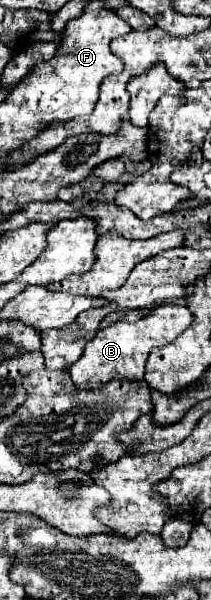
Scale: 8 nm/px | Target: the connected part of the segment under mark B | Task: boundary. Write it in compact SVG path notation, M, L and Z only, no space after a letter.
M168 303L156 307L148 317L142 317L136 323L118 321L106 329L100 329L96 337L88 341L82 357L68 369L74 385L76 387L88 385L88 389L94 389L94 385L100 387L112 379L130 379L130 381L144 379L144 355L148 355L148 351L154 347L162 347L174 341L184 329L190 327L192 319L194 317L188 307Z

